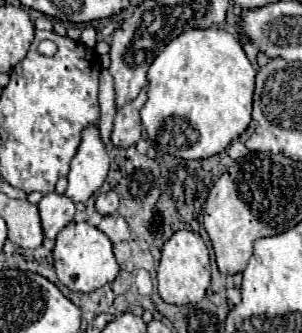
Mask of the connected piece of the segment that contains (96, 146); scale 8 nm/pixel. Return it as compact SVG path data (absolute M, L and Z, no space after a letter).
M85 128L81 146L71 160L69 186L65 194L73 202L87 202L105 182L109 170L109 156L99 138L99 128Z

